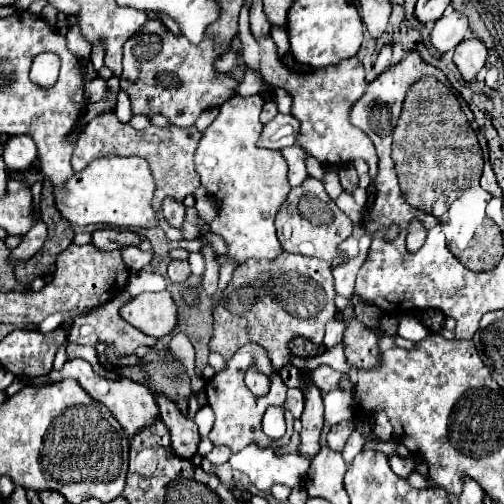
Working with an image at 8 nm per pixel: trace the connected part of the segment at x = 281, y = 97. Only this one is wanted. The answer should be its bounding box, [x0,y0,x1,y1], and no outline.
[272,89,292,113]

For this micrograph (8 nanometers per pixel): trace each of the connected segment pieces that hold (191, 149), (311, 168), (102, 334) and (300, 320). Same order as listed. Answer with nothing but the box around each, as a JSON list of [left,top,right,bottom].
[[72,113,202,211],[306,155,325,181],[68,291,152,357],[208,251,336,371]]

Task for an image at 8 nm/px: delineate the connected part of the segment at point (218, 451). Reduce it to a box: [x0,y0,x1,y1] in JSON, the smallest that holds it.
[206,447,232,465]

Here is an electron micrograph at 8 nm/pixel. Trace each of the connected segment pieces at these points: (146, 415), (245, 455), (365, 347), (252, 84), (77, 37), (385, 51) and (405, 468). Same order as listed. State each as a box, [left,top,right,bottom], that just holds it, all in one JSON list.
[[48,359,158,437],[228,443,310,491],[344,315,380,367],[238,67,268,95],[66,25,90,57],[374,43,392,75],[388,455,412,477]]

